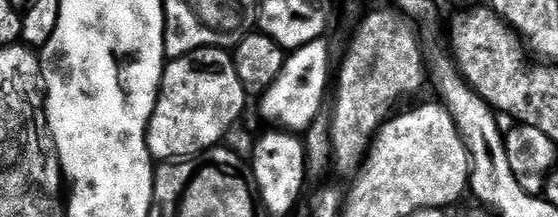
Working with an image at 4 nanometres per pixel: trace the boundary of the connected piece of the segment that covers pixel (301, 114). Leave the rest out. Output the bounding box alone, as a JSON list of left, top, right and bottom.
[261,39,333,130]

